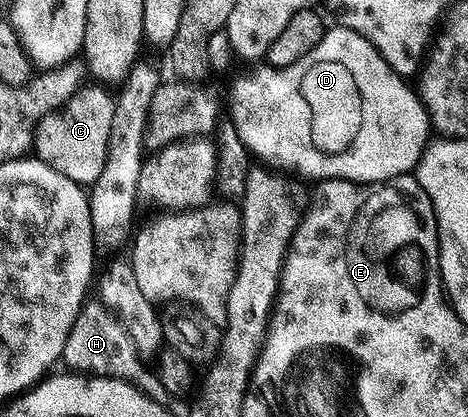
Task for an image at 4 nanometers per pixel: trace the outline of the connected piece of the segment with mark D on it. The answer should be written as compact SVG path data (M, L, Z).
M330 27L320 39L320 43L316 43L316 47L312 47L312 51L308 51L308 55L304 55L304 59L300 59L283 69L275 69L269 63L262 63L259 69L244 74L230 89L230 113L228 113L228 117L229 120L233 121L240 139L246 144L246 152L257 160L259 157L263 161L259 161L263 166L269 167L279 174L295 173L298 177L311 177L311 182L314 183L329 181L332 177L339 177L342 181L357 181L359 183L391 181L393 177L410 175L417 170L418 161L422 158L422 153L432 137L432 126L426 109L422 106L422 100L411 86L410 89L406 86L406 81L407 78L396 72L378 54L378 49L372 47L372 43L368 43L368 39L364 39L351 29Z

